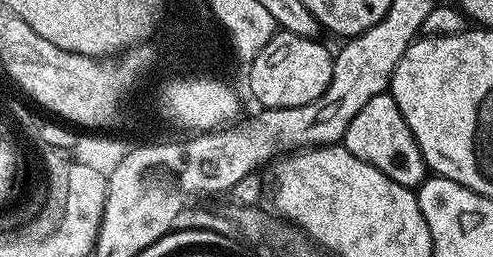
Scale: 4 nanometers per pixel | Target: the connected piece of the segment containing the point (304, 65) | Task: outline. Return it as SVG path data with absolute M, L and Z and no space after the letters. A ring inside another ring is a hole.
M279 30L257 52L257 56L249 63L251 75L247 82L251 85L251 94L260 102L260 107L272 110L284 110L285 108L297 108L310 102L316 102L325 92L327 85L331 83L333 77L333 54L315 38L302 38L296 34L291 34L288 30Z

